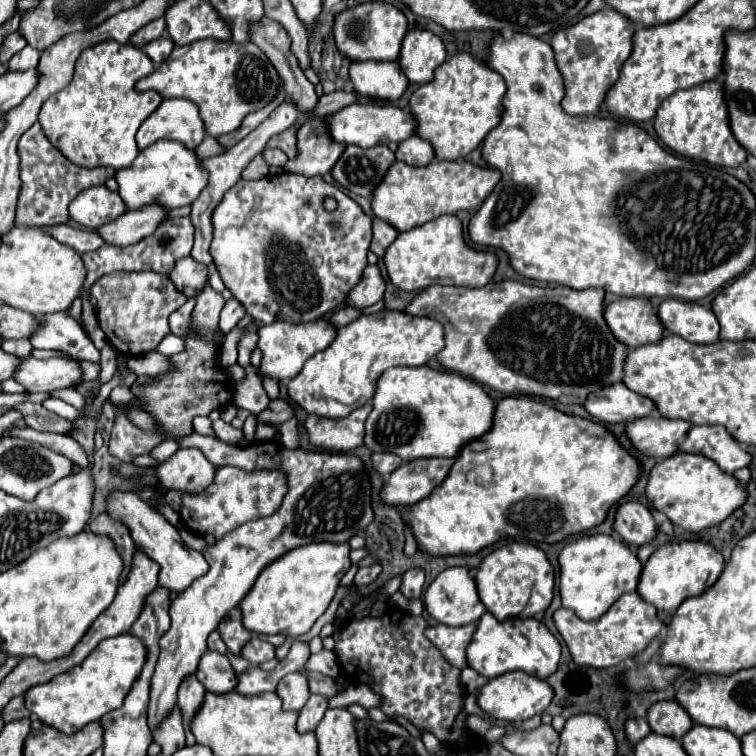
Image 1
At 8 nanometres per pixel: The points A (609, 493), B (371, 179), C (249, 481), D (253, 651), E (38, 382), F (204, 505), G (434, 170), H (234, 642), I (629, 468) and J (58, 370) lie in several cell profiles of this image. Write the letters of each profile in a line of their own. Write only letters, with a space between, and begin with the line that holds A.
A I
B
C F
D
E J
G
H

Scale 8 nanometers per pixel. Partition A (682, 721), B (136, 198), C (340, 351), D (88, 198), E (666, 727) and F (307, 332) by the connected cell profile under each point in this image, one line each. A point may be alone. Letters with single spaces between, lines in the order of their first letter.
A E
B
C
D
F

